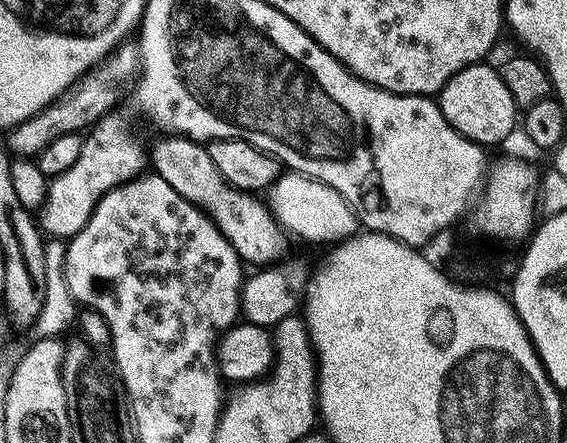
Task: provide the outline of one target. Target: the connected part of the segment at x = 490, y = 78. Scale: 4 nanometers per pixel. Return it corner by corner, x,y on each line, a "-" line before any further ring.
488,63
467,65
458,71
438,94
438,104
442,115
466,139
476,145
491,147
504,141
518,129
518,106
514,103
514,95
502,83
499,68
488,66

